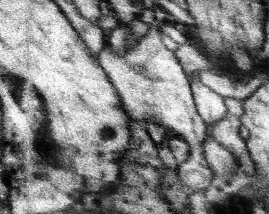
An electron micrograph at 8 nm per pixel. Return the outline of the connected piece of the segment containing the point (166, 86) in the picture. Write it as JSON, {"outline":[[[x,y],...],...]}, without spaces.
{"outline":[[[155,20],[148,35],[126,55],[117,56],[115,52],[104,49],[99,61],[110,75],[112,82],[121,94],[124,106],[133,119],[158,119],[169,126],[171,133],[182,136],[191,144],[191,156],[188,162],[180,166],[180,178],[183,184],[198,190],[208,190],[214,182],[215,172],[207,160],[204,143],[209,139],[208,122],[200,116],[193,82],[180,64],[176,51],[164,45],[162,33],[166,21]]]}

